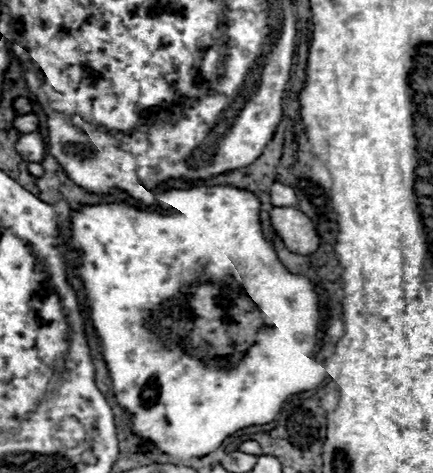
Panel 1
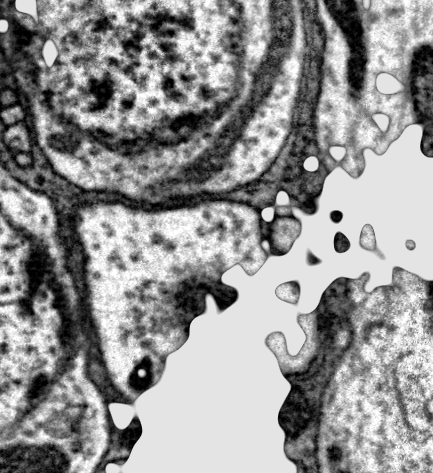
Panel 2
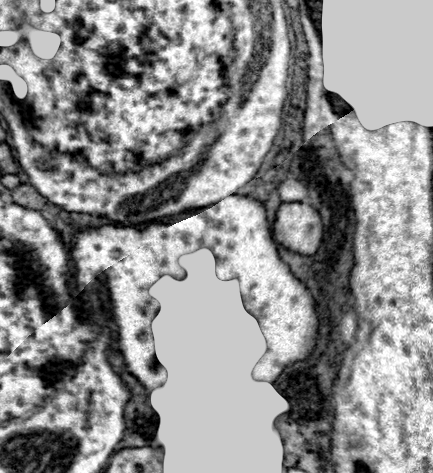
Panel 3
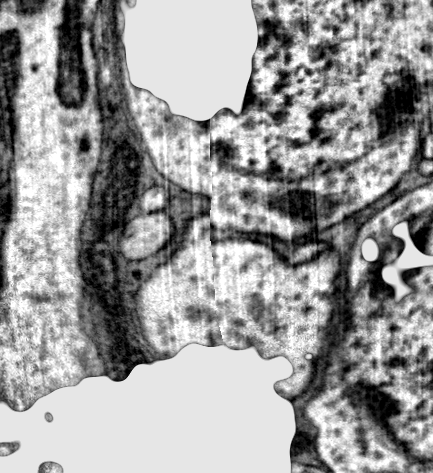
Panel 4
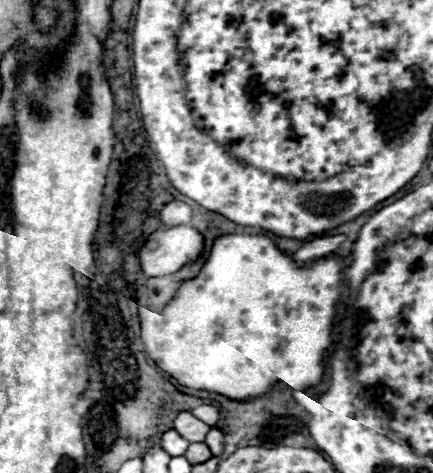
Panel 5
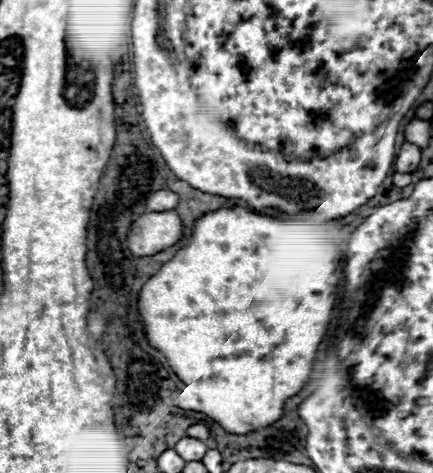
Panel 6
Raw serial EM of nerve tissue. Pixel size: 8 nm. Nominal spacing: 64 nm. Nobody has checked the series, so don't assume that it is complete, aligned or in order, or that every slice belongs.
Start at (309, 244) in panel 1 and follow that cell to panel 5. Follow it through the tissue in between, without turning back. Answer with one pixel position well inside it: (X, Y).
(166, 251)

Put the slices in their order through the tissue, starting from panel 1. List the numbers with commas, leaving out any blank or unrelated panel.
1, 2, 3, 6, 4, 5

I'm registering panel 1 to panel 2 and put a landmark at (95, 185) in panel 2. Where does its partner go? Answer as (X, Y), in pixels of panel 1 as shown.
(103, 195)

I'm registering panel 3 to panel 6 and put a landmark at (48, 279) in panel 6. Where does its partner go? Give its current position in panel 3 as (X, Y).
(390, 272)

